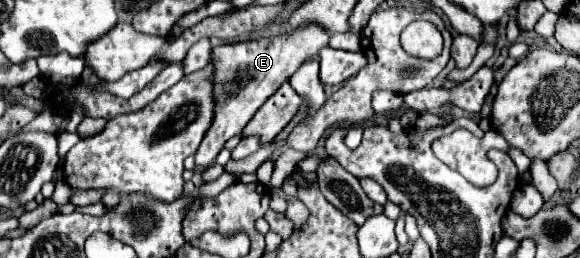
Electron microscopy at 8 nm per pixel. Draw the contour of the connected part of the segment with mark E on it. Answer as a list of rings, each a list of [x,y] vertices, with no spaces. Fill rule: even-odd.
[[[316,24],[302,26],[300,30],[284,32],[280,36],[270,38],[254,38],[248,42],[236,44],[218,44],[212,48],[210,66],[216,70],[216,78],[212,78],[212,90],[216,90],[216,118],[212,118],[212,126],[208,134],[200,142],[196,150],[196,166],[214,164],[218,152],[224,142],[232,136],[240,134],[244,126],[252,120],[258,108],[308,60],[312,60],[320,48],[328,44],[330,36]]]

